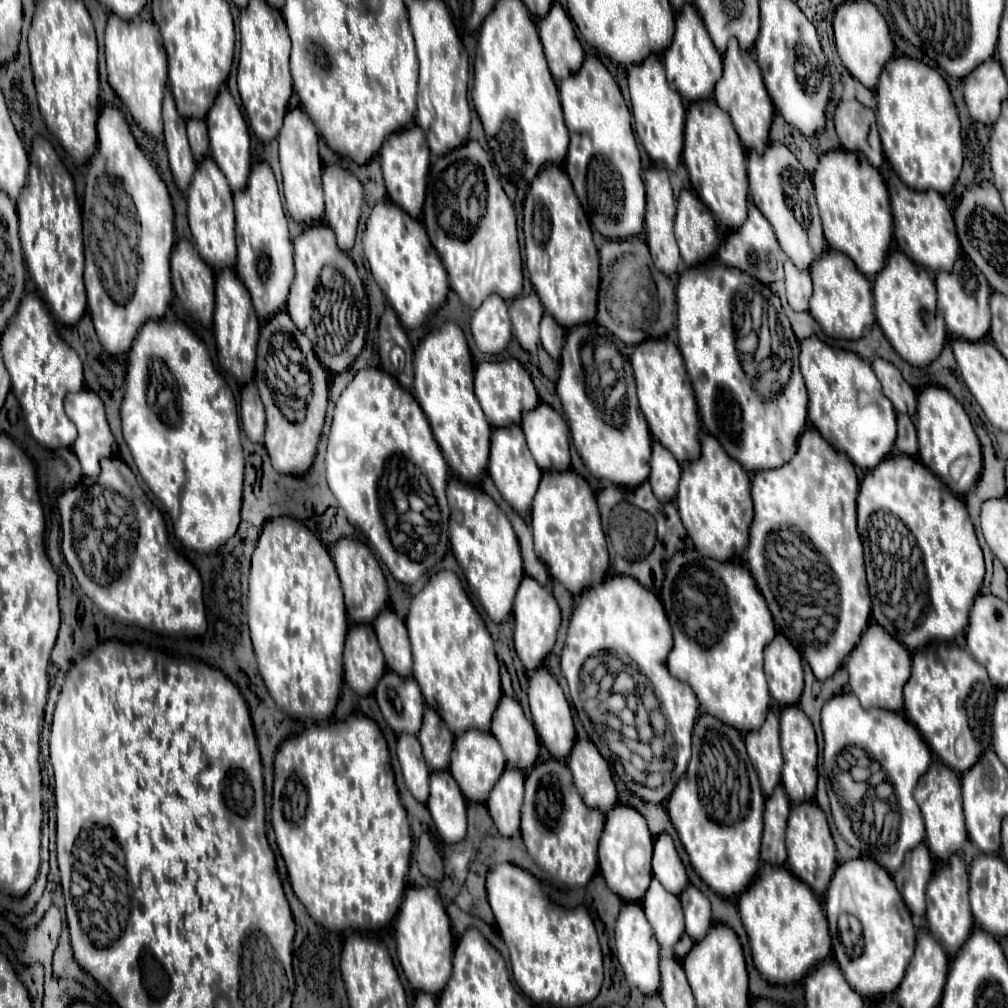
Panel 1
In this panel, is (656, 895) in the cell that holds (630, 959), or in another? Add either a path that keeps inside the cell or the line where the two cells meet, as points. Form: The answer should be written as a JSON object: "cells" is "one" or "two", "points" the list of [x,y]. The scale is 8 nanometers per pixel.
{"cells":"two","points":[[640,902],[640,904],[643,906],[644,914],[647,916],[648,922],[651,924],[652,930],[655,932],[655,937],[659,942],[661,951]]}

